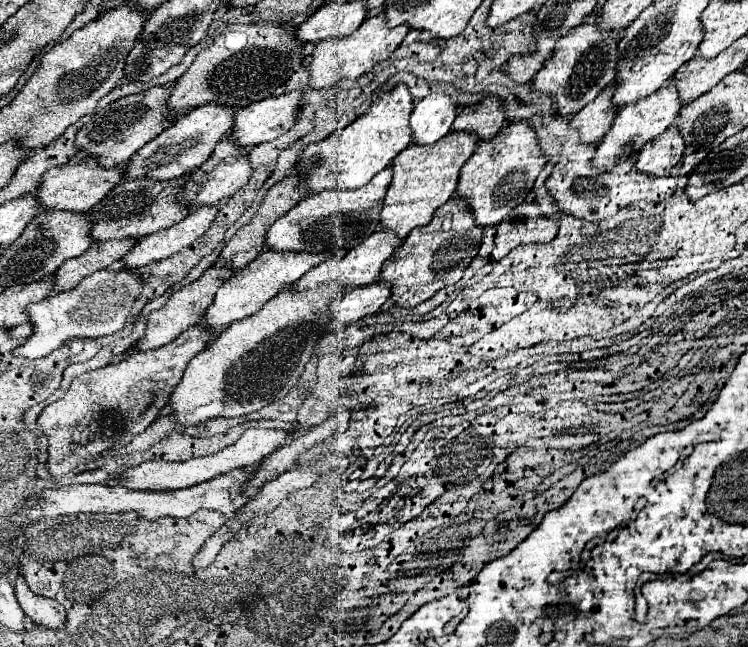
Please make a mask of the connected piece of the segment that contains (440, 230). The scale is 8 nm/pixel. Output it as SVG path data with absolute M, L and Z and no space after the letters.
M451 198L433 214L433 220L425 228L411 232L397 248L397 252L393 252L391 258L383 262L381 278L377 282L389 284L391 300L397 306L405 306L407 310L411 310L435 296L441 288L455 284L463 276L467 264L477 256L481 236L483 232L481 228L477 228L477 224L473 224L473 216L469 216L465 200Z

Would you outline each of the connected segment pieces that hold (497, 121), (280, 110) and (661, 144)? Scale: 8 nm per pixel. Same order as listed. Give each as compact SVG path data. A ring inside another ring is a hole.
M487 96L481 104L465 108L453 122L451 132L477 134L479 142L489 142L505 124L505 114L499 106L499 100Z
M289 92L275 98L253 102L235 112L229 136L237 148L253 148L287 132L297 118L301 92Z
M669 126L661 136L653 138L637 154L637 172L647 176L667 176L681 160L685 144L675 126Z

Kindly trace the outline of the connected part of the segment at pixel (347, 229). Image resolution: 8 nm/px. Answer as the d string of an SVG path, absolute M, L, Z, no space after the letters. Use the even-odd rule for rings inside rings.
M385 168L369 184L357 190L329 190L303 198L295 208L275 220L265 234L265 248L273 252L337 252L351 250L367 236L377 232L381 200L389 186L391 172Z

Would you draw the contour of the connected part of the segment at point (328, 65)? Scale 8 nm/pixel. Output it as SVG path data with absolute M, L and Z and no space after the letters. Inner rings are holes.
M377 14L377 16L369 16L347 38L325 40L325 42L315 44L315 50L313 50L311 60L307 64L309 86L313 90L327 90L327 88L335 86L343 78L357 80L359 76L367 74L373 68L377 68L379 64L383 64L389 58L389 54L403 42L403 38L405 38L407 32L409 32L409 28L405 28L405 26L401 26L401 28L389 28L385 24L385 16L383 14Z

